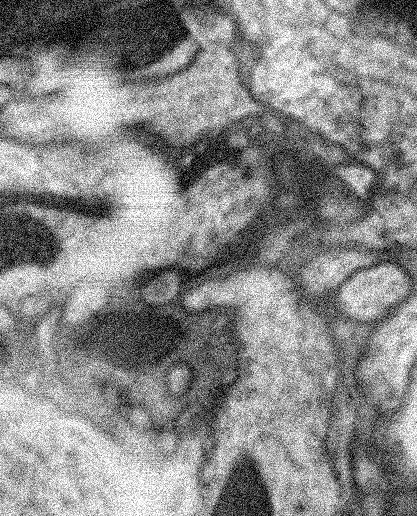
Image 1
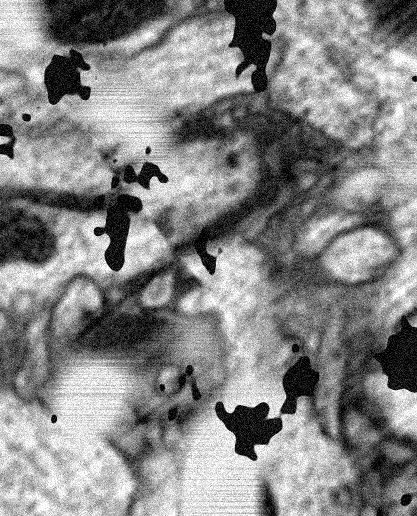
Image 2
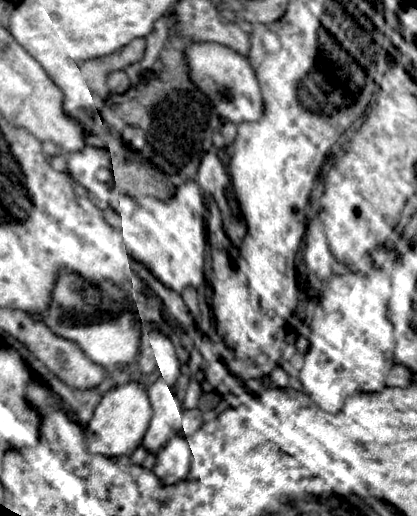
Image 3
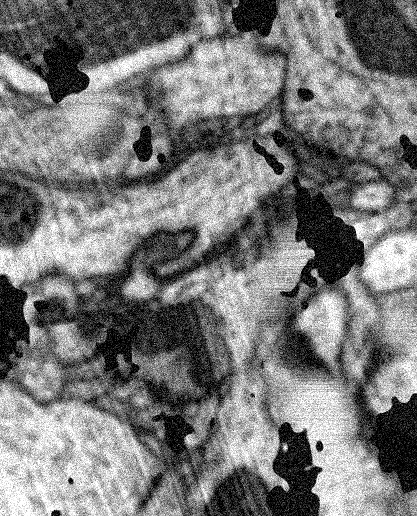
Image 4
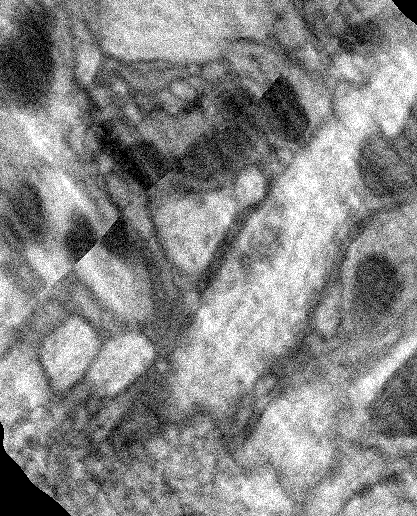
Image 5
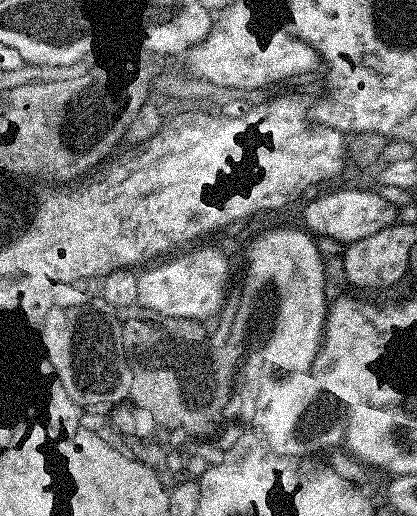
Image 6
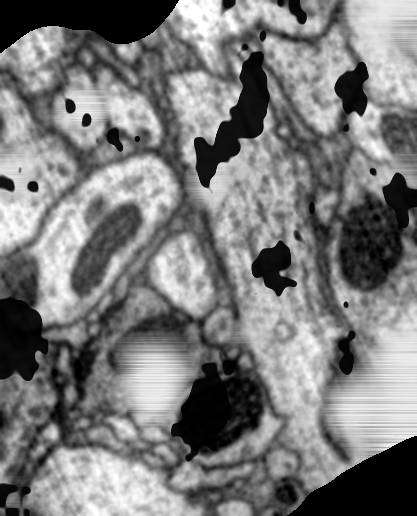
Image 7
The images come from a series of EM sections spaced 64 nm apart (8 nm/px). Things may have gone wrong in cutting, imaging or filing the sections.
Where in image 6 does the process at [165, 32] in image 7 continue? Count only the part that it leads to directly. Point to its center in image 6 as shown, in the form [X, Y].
[365, 149]

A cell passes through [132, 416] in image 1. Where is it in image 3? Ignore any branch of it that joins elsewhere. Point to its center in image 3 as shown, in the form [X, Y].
[118, 82]

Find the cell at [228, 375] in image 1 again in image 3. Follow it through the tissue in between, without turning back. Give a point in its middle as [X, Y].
[180, 122]

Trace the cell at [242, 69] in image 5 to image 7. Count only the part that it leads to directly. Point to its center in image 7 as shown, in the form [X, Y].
[187, 477]

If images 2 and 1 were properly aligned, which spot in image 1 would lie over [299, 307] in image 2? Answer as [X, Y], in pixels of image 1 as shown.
[320, 343]

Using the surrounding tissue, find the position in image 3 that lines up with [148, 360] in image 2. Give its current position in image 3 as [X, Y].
[160, 129]

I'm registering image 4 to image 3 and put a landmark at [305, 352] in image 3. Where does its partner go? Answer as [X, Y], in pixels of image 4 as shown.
[235, 118]

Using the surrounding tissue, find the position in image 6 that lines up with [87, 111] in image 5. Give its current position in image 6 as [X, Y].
[212, 462]

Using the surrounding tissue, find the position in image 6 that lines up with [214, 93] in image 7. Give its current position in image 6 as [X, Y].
[315, 138]

